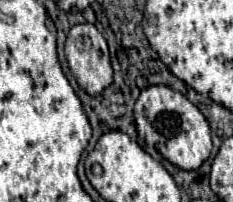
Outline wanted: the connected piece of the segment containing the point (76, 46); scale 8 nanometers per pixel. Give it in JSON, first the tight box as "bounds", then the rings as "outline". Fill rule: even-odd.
{"bounds":[65,25,113,97],"outline":[[[73,25],[65,41],[65,57],[79,87],[91,97],[99,95],[113,83],[113,68],[107,43],[95,25]],[[81,39],[87,39],[83,45]]]}

